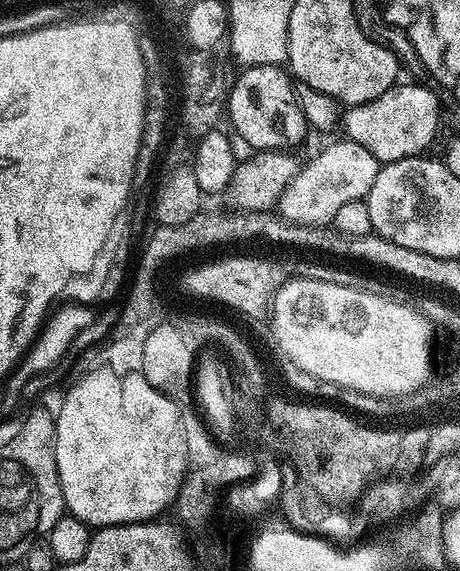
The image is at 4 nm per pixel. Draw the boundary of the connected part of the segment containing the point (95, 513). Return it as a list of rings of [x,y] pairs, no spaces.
[[[108,374],[84,378],[80,386],[71,386],[65,390],[65,399],[61,402],[61,411],[58,409],[55,414],[57,423],[57,439],[55,440],[55,464],[59,468],[59,480],[63,488],[63,500],[65,509],[72,517],[78,518],[80,522],[86,522],[91,528],[103,526],[122,526],[132,522],[147,522],[156,519],[165,509],[172,507],[179,497],[180,486],[184,482],[183,472],[189,470],[186,461],[185,443],[189,440],[183,436],[183,418],[167,409],[168,399],[160,390],[149,391],[144,384],[139,384],[137,378],[112,378]]]

